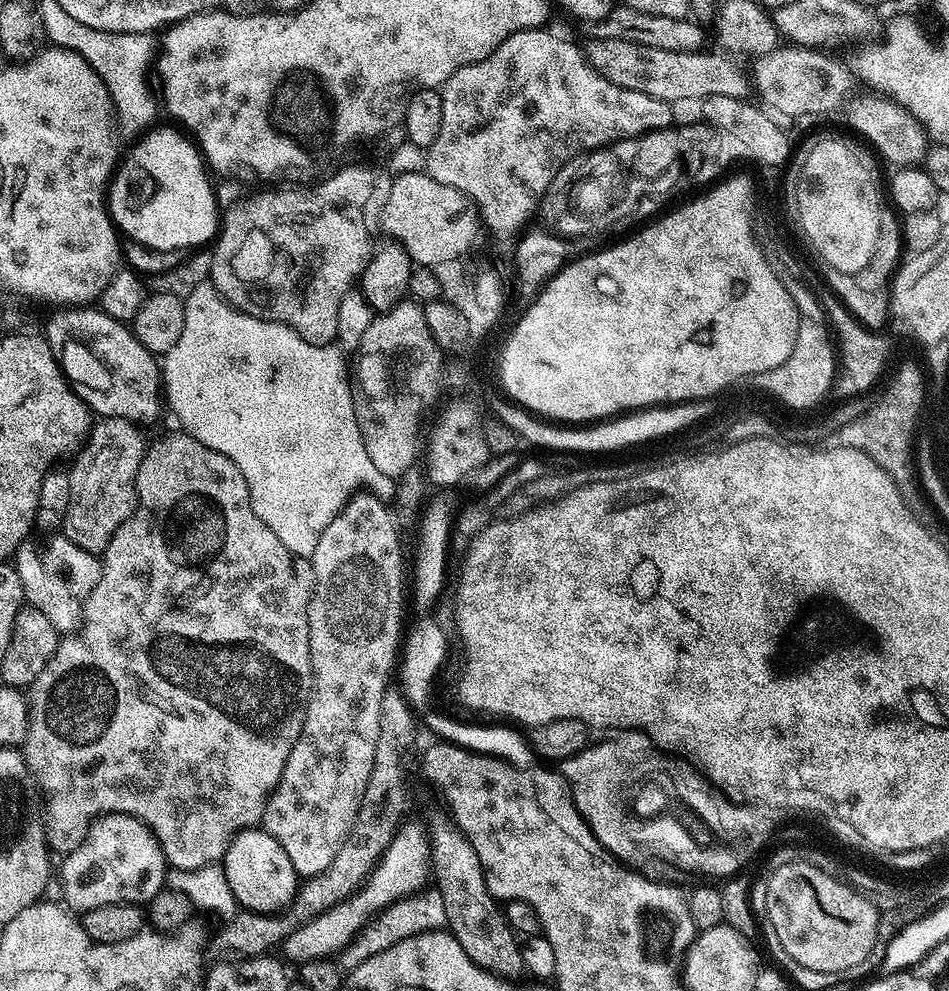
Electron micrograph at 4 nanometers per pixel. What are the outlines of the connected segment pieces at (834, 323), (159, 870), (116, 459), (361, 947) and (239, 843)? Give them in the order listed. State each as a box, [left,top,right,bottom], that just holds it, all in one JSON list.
[[820,292,888,399],[60,812,166,914],[62,416,146,554],[338,886,447,971],[222,826,298,914]]

